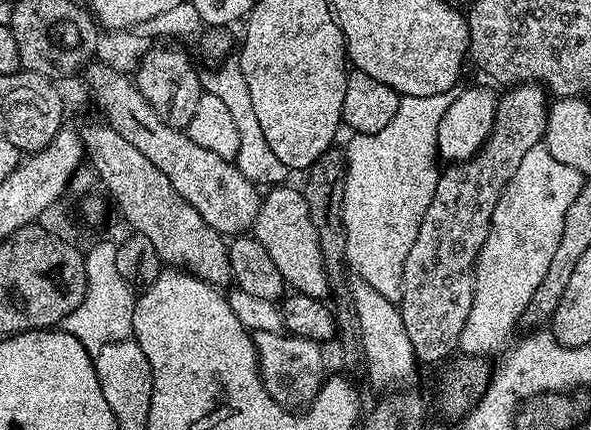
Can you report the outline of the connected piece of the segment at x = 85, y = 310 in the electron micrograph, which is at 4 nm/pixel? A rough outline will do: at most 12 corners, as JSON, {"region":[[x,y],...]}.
{"region":[[117,244],[85,250],[86,294],[64,322],[91,354],[134,332]]}

